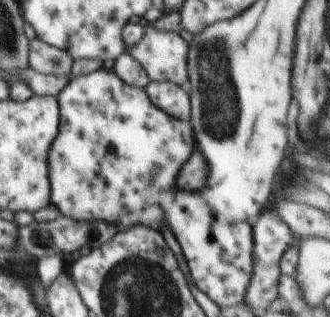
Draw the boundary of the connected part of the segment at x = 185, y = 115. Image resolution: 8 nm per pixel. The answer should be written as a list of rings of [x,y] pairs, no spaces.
[[[149,81],[144,89],[156,108],[176,120],[190,120],[191,104],[187,88],[166,81]]]

